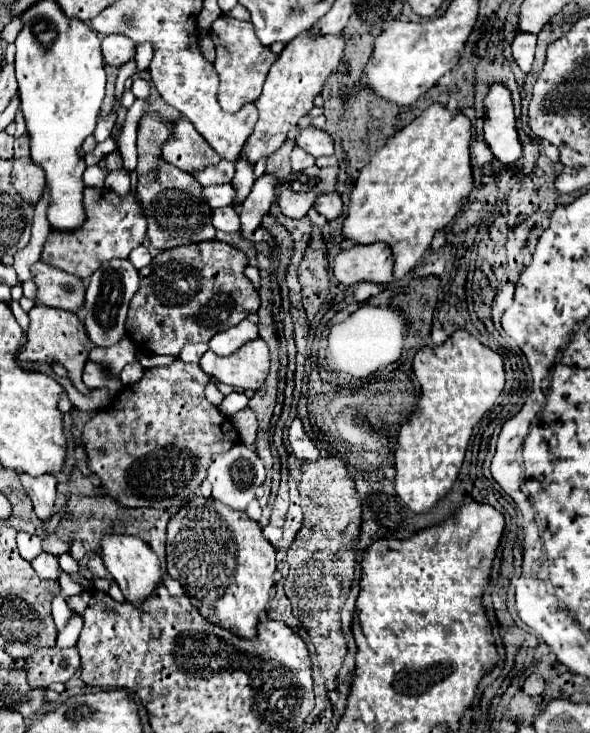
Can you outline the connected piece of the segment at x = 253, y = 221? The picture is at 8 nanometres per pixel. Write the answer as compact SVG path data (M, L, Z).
M267 172L255 182L251 194L241 204L243 206L241 210L241 226L243 226L241 232L243 234L249 234L255 228L259 228L261 218L269 212L275 200L275 188L277 188L277 178Z

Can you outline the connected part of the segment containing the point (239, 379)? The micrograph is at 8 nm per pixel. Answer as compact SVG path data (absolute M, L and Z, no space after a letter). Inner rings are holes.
M257 338L225 358L209 350L203 354L199 366L215 380L237 390L259 390L269 374L269 346Z

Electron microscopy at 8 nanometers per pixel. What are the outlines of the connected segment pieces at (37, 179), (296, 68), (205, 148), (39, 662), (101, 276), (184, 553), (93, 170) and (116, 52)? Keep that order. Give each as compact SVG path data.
M23 134L15 142L15 160L13 160L13 186L15 190L31 204L35 204L45 188L45 172L41 166L29 158L29 136Z
M299 34L297 38L293 38L293 42L289 42L283 48L283 52L277 56L267 74L263 94L255 100L259 120L245 148L249 162L257 162L261 156L269 156L285 142L287 134L313 108L313 100L321 92L327 78L341 64L343 50L345 50L343 34L337 36L329 34L329 38L313 38L313 34Z
M181 118L175 122L169 142L163 146L163 160L185 170L187 174L197 174L207 166L217 164L221 158L213 152L205 138L201 138L195 126L187 118Z
M41 648L25 658L29 670L29 684L47 688L53 682L67 682L79 668L79 652L75 648Z
M115 258L111 262L103 262L95 274L89 278L87 298L85 298L85 328L87 336L93 344L113 346L121 338L125 338L125 318L129 310L129 302L139 288L137 268L127 258Z
M191 498L171 520L167 526L167 572L171 578L179 580L185 594L197 606L201 616L215 626L223 626L237 636L255 638L259 614L265 612L271 590L275 586L273 574L277 570L275 550L269 540L263 538L257 522L249 520L245 512L231 510L217 500Z
M89 166L83 174L83 182L85 182L85 186L97 186L99 188L105 182L105 174L101 172L99 166Z
M111 34L103 38L101 50L103 50L103 60L111 66L121 66L129 60L135 58L135 42L131 38L125 38L123 34Z

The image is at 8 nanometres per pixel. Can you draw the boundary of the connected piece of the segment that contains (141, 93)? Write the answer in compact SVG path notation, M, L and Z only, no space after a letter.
M137 77L133 80L131 89L137 99L145 99L150 95L152 86L145 79Z

